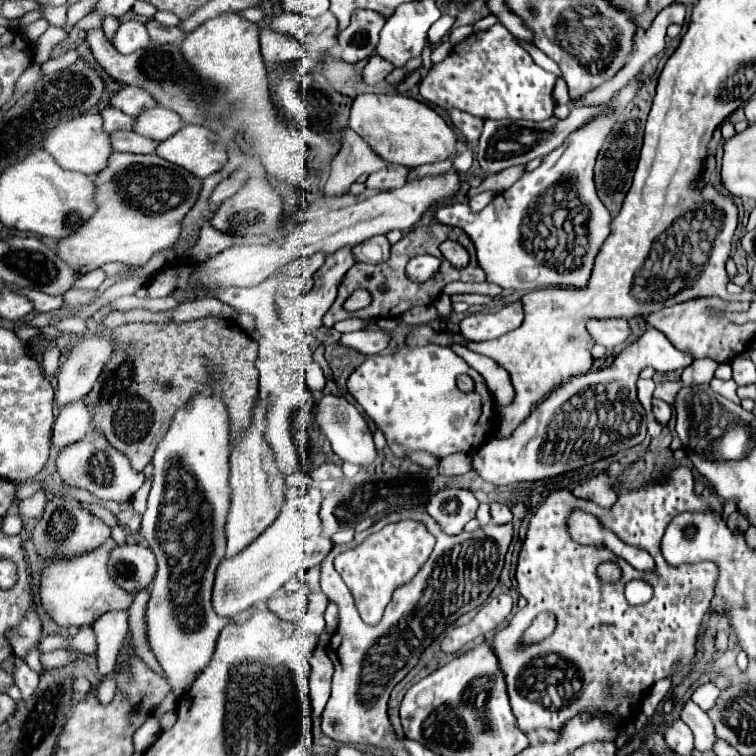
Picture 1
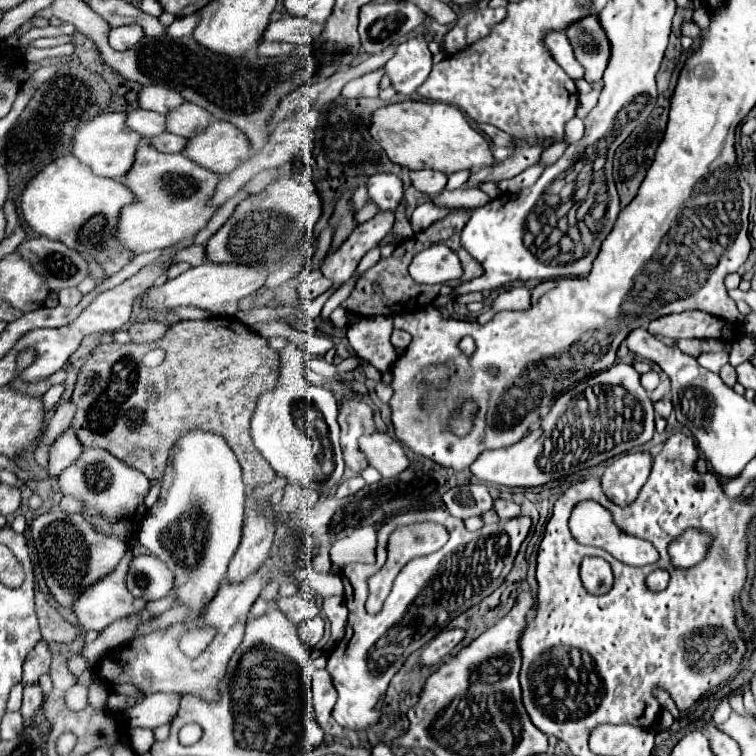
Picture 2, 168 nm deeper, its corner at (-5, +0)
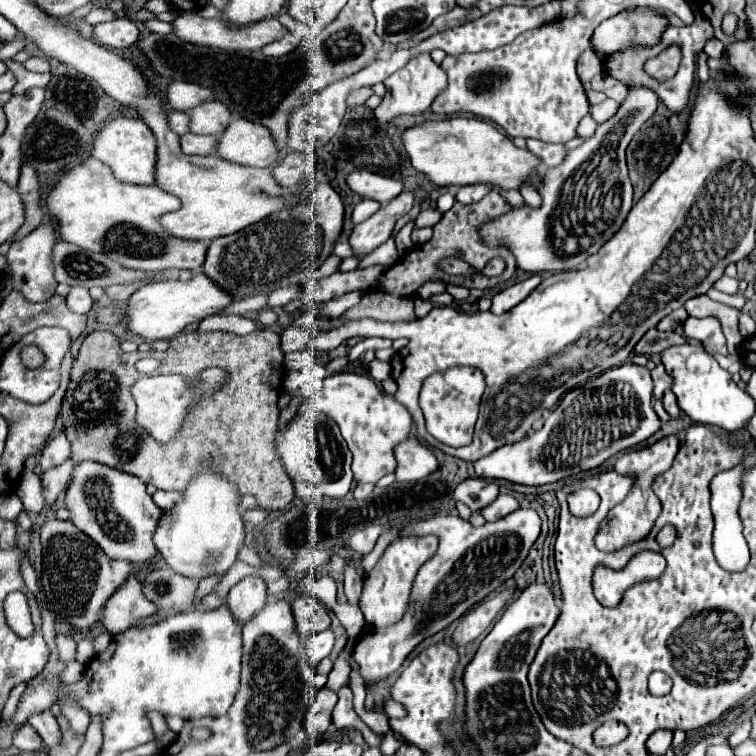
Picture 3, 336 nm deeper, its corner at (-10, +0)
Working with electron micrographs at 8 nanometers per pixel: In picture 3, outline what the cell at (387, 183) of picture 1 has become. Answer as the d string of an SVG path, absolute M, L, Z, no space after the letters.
M355 170L355 172L347 174L345 182L359 196L377 200L381 204L391 202L403 190L403 184L399 180L393 180L393 178L387 178L381 174L373 174L367 170Z

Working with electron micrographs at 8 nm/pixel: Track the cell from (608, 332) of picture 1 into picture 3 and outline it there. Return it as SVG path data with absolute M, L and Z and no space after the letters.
M689 342L683 346L671 346L663 354L663 364L667 374L673 378L671 390L679 400L679 408L695 422L719 426L729 434L737 434L745 422L755 414L755 402L747 396L733 380L727 370L723 370L717 360L707 354L699 344Z

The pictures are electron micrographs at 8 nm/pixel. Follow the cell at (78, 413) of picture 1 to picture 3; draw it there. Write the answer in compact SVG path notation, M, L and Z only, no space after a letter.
M67 460L63 466L57 466L55 470L49 470L47 474L41 476L41 486L43 486L43 498L45 506L53 506L59 498L59 494L65 490L69 476L73 470L73 462Z

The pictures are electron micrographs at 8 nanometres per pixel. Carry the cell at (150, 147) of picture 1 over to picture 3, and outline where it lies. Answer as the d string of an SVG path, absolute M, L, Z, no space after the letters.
M187 132L185 136L181 136L181 146L185 154L211 154L215 152L217 146L217 136L199 136L199 134L191 134Z

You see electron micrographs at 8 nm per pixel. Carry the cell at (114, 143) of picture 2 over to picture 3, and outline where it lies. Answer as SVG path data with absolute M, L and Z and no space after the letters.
M115 118L103 126L95 138L91 156L105 162L115 178L127 184L155 184L155 164L157 164L157 142L151 128L141 118Z

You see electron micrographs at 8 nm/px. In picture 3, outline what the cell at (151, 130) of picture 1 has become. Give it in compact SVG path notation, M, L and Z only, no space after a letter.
M219 100L203 102L203 104L195 106L195 110L191 110L189 114L191 114L191 132L193 134L219 136L219 134L223 134L223 130L229 126L229 120L231 120L229 108Z

